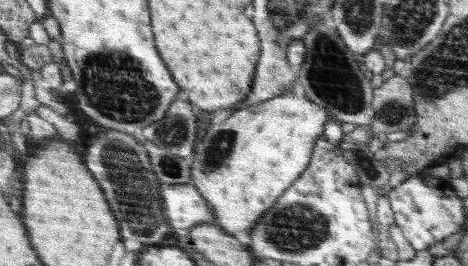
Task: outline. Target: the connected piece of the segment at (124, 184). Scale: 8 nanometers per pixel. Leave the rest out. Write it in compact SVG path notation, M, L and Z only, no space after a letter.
M108 129L96 143L89 146L85 158L88 168L104 186L107 199L120 218L122 234L126 238L136 238L142 244L150 244L150 247L152 244L162 245L174 230L165 214L164 184L155 171L147 147L132 134Z

